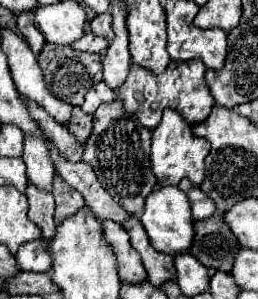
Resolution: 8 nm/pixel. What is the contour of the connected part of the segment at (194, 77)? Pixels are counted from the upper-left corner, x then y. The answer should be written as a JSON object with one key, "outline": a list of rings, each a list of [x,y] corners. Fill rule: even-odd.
{"outline":[[[198,59],[182,61],[182,63],[180,61],[170,61],[166,71],[160,73],[160,75],[150,73],[148,69],[140,67],[140,65],[132,65],[128,79],[114,93],[116,93],[116,99],[122,101],[124,109],[128,113],[136,115],[138,121],[148,129],[154,129],[158,125],[158,121],[162,117],[162,111],[166,107],[182,113],[182,117],[190,125],[196,125],[196,123],[200,123],[208,117],[208,113],[214,105],[214,99],[210,97],[210,89],[204,81],[204,73],[206,73],[206,67]]]}

